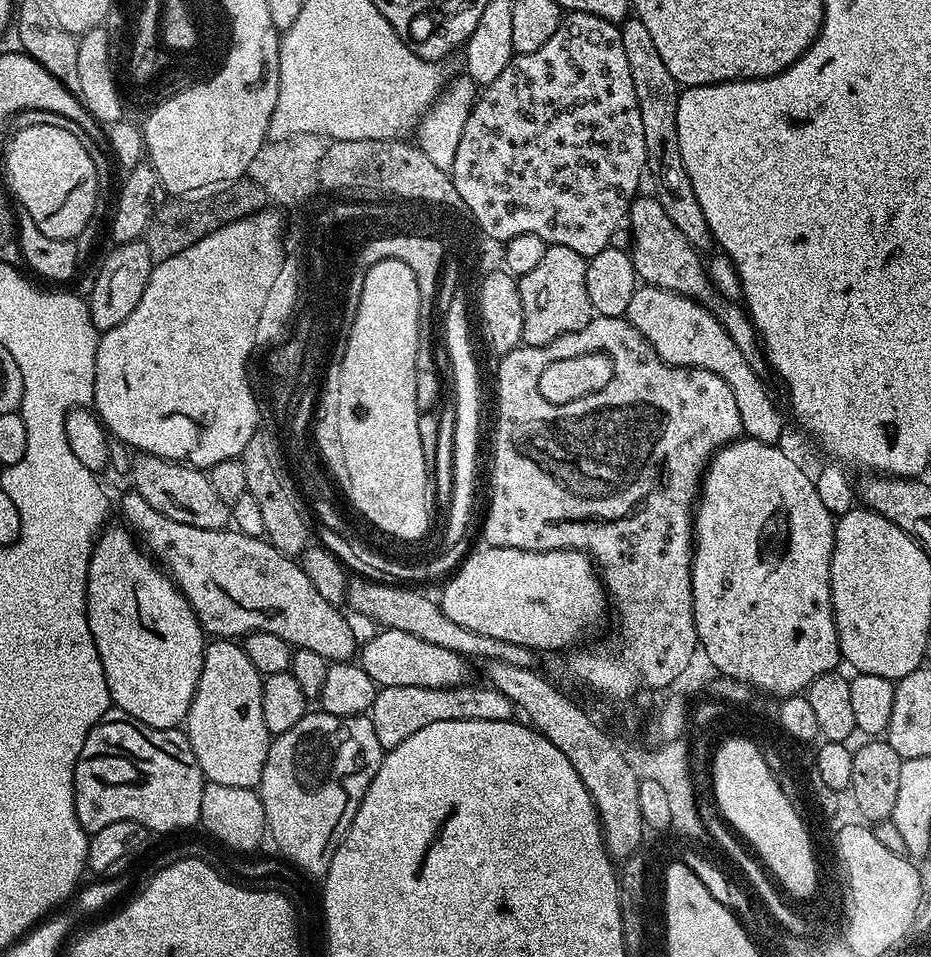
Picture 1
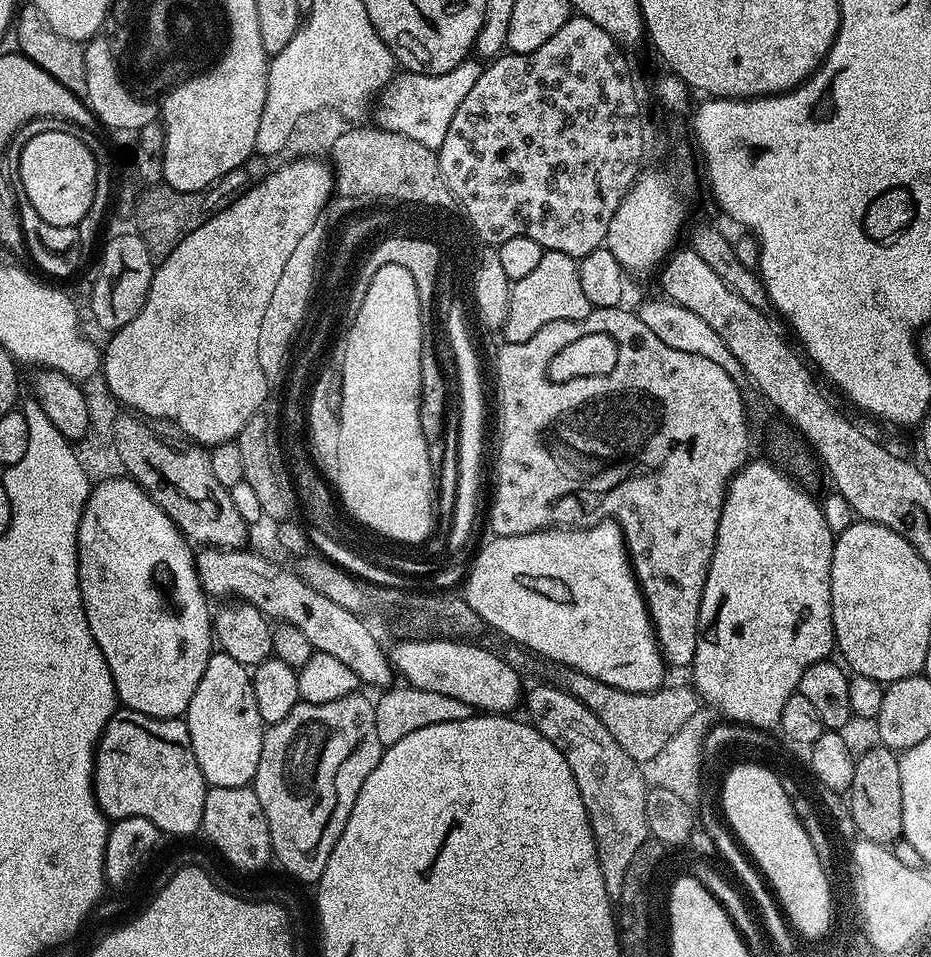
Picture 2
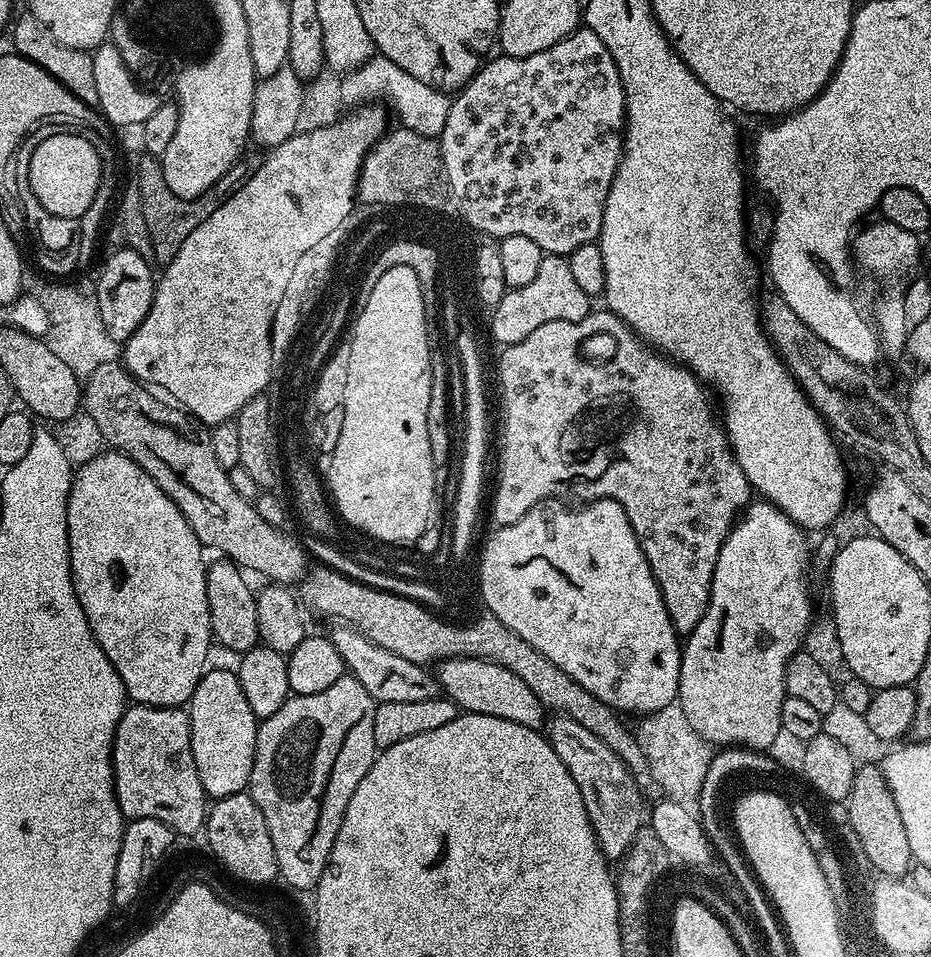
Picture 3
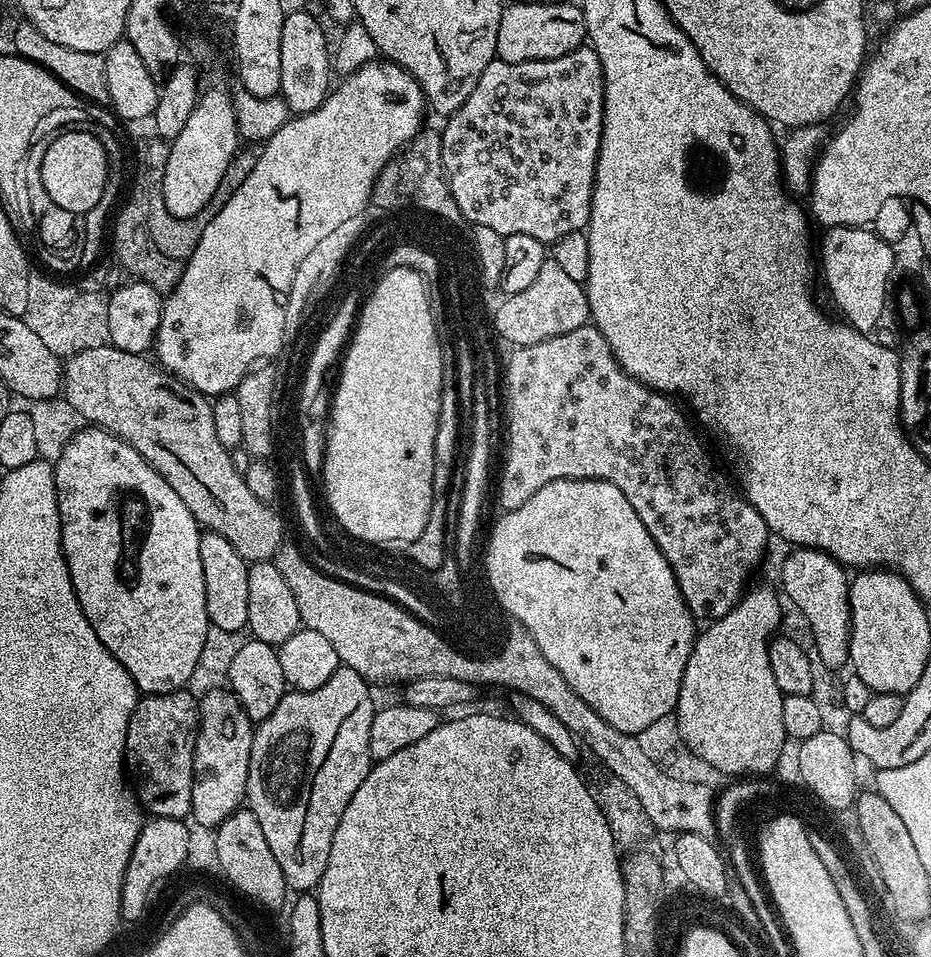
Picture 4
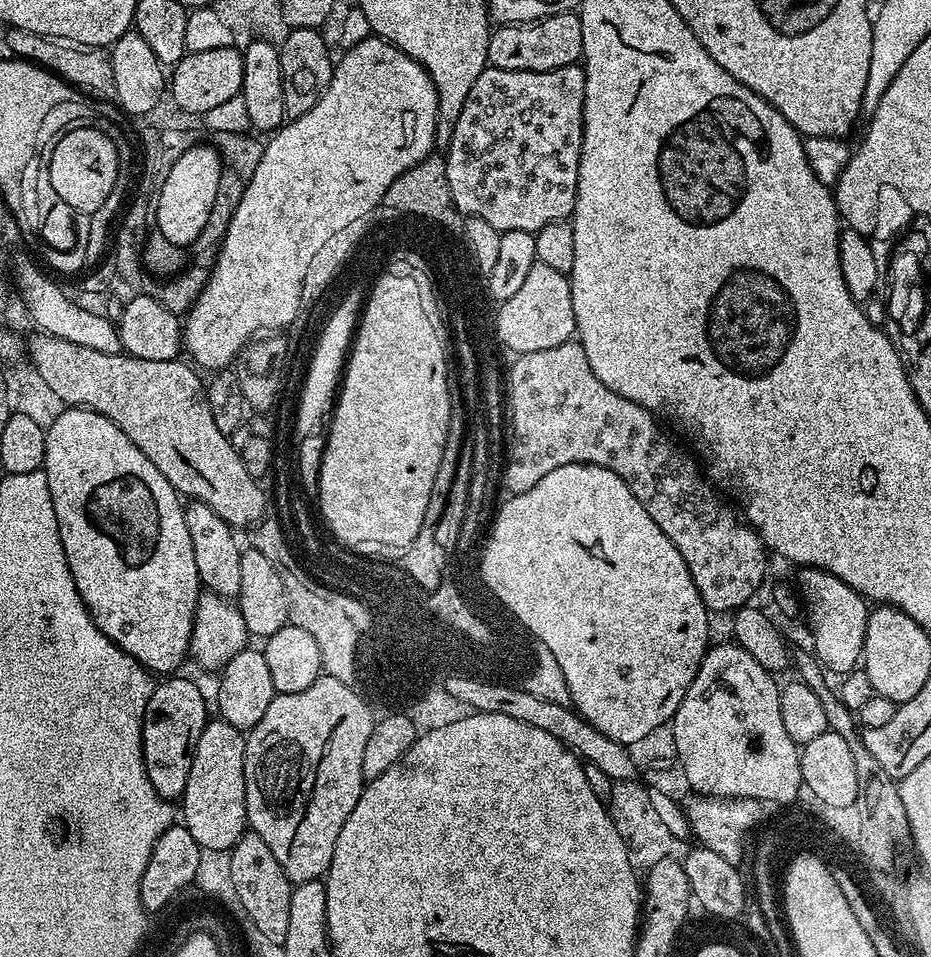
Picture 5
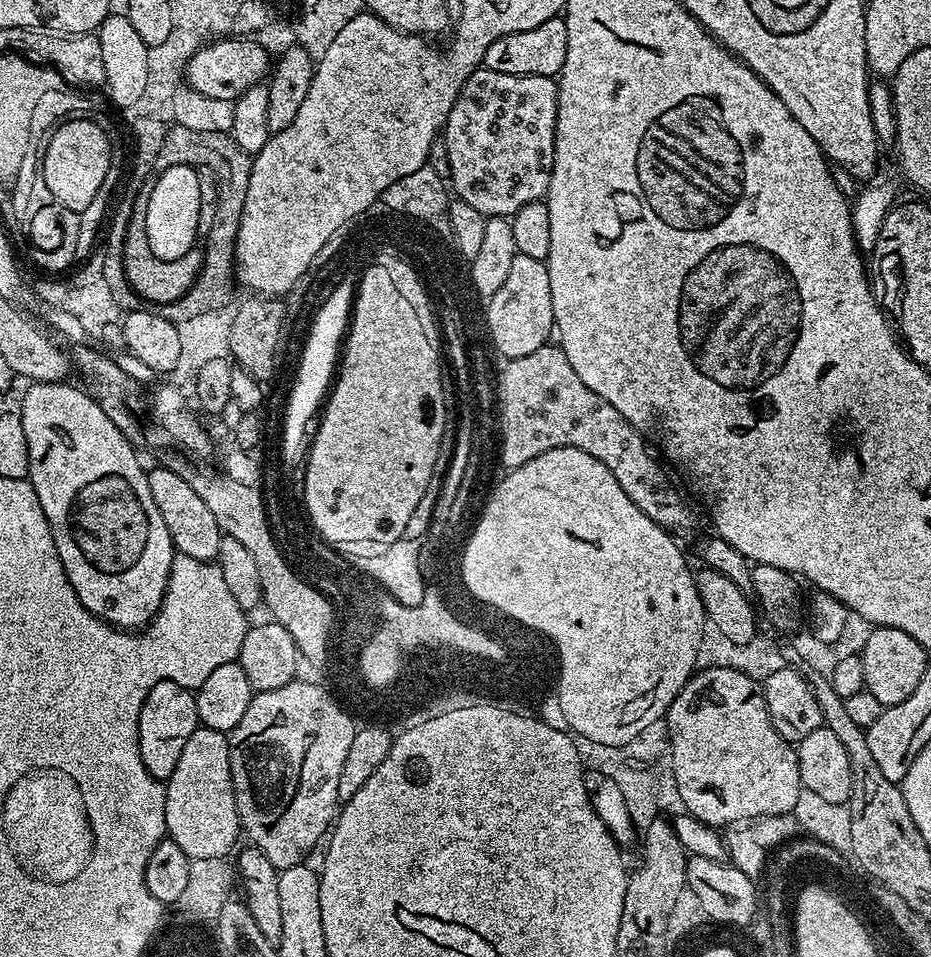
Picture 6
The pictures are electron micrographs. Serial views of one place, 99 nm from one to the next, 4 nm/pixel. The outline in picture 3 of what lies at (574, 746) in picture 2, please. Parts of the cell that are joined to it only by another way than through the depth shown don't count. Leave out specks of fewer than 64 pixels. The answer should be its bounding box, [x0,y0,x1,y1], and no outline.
[546,715,646,861]

